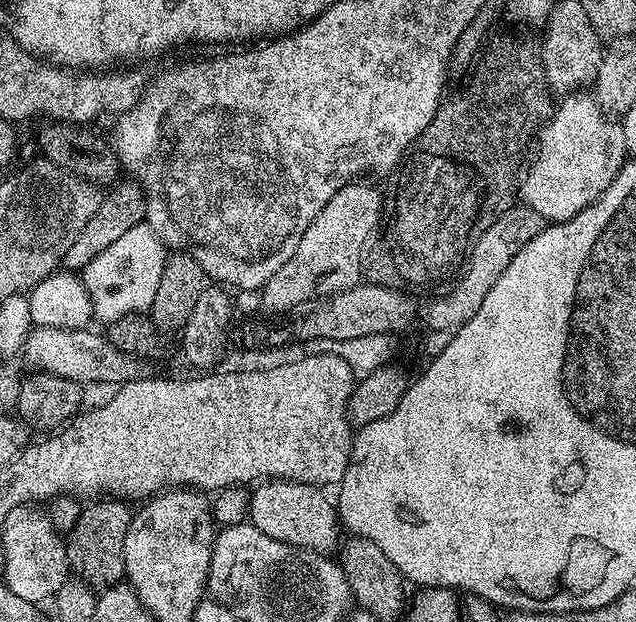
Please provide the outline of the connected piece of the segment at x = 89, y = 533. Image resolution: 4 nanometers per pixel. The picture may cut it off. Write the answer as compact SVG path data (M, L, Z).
M98 499L83 508L76 527L65 538L66 558L71 570L87 581L95 591L117 585L126 576L124 539L128 535L132 509L122 499Z

